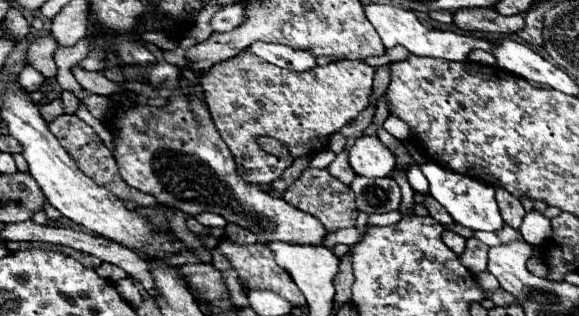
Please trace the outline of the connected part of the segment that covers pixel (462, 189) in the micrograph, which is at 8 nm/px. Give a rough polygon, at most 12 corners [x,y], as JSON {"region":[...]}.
{"region":[[436,163],[420,165],[430,195],[474,231],[504,221],[494,189]]}

